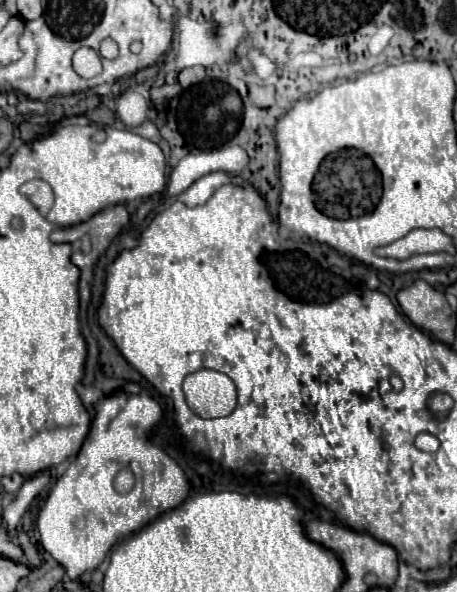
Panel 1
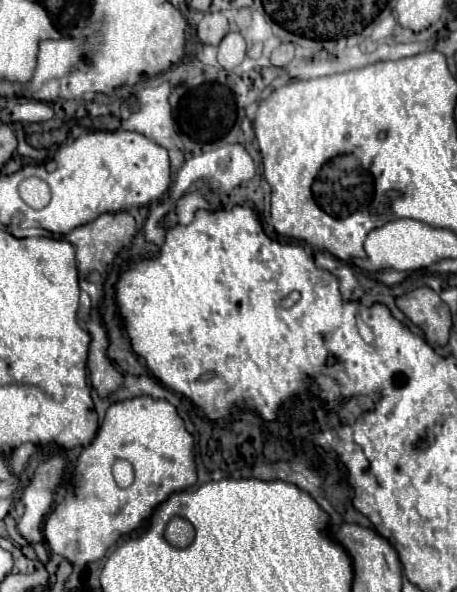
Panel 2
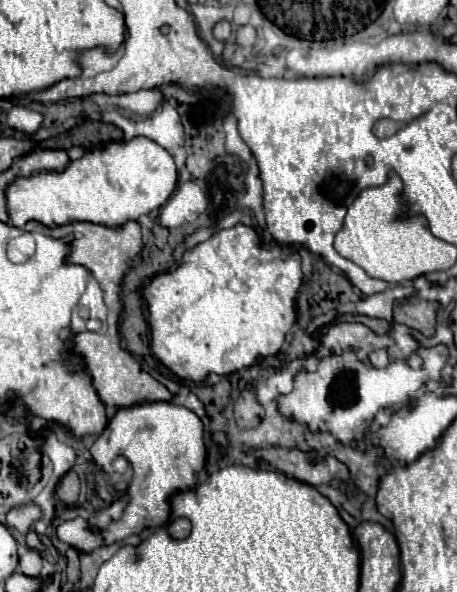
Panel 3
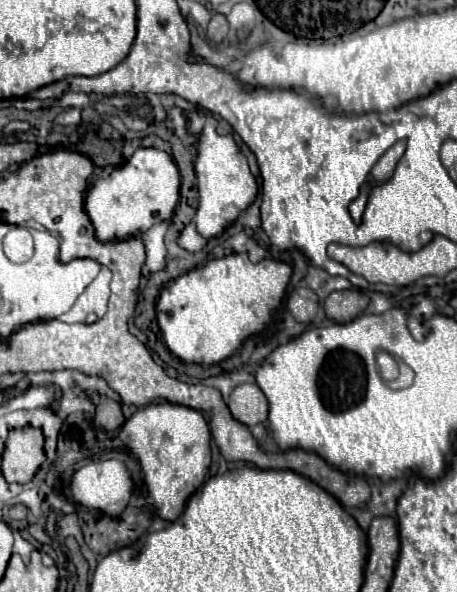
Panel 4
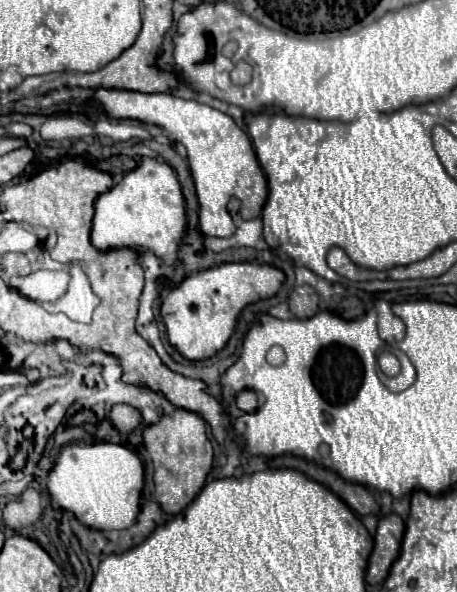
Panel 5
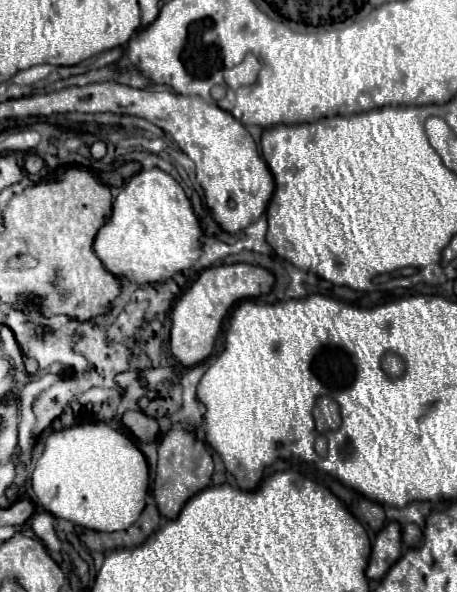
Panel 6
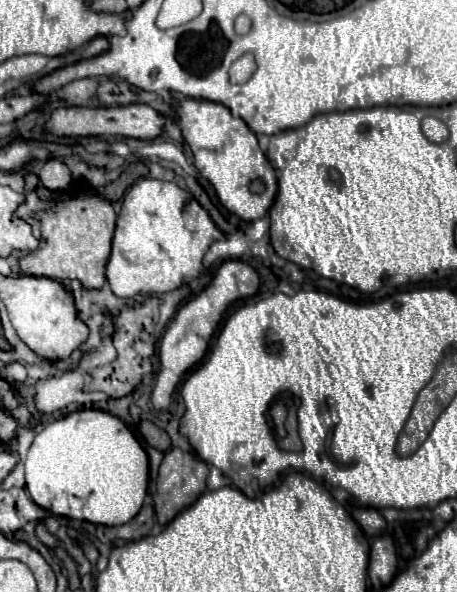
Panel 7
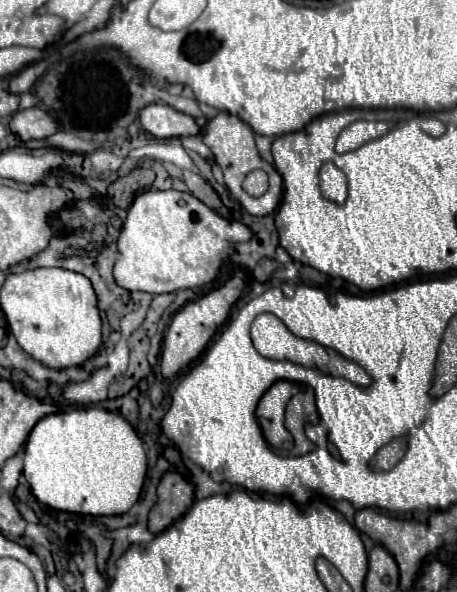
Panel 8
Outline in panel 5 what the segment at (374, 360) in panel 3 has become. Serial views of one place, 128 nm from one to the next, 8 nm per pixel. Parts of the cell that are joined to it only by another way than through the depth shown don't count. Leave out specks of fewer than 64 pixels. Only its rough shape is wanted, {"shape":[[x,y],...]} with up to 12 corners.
{"shape":[[382,352],[378,364],[386,376],[400,374],[400,362],[394,354]]}

